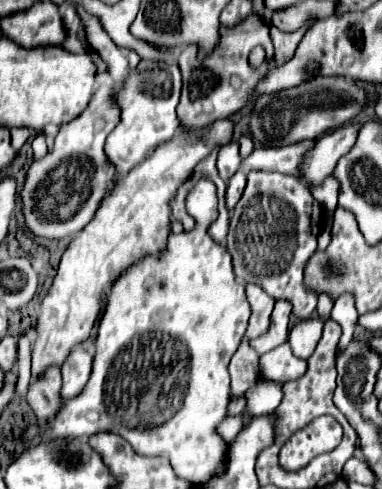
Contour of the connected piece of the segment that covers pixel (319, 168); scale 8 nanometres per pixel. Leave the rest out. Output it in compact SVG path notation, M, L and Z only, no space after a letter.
M352 121L340 127L340 131L328 131L324 133L312 151L306 153L302 161L302 177L318 183L326 175L330 175L342 155L346 155L352 149L352 143L356 143L356 135L360 131L362 123Z

